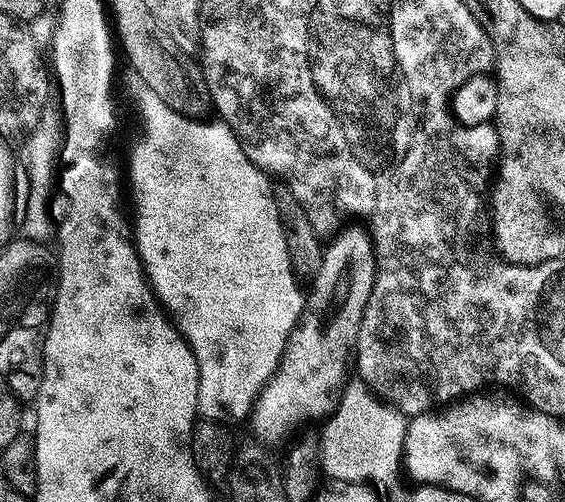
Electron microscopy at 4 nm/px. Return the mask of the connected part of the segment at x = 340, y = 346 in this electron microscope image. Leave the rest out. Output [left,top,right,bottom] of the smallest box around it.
[252,225,378,444]

